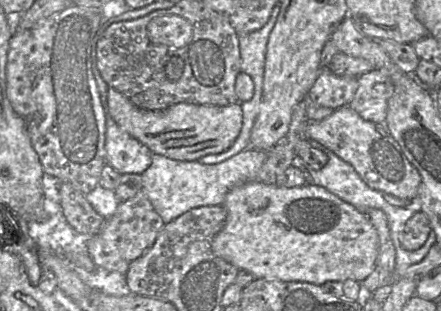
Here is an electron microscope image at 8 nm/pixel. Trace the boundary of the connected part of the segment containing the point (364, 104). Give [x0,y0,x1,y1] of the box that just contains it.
[350,69,394,125]

